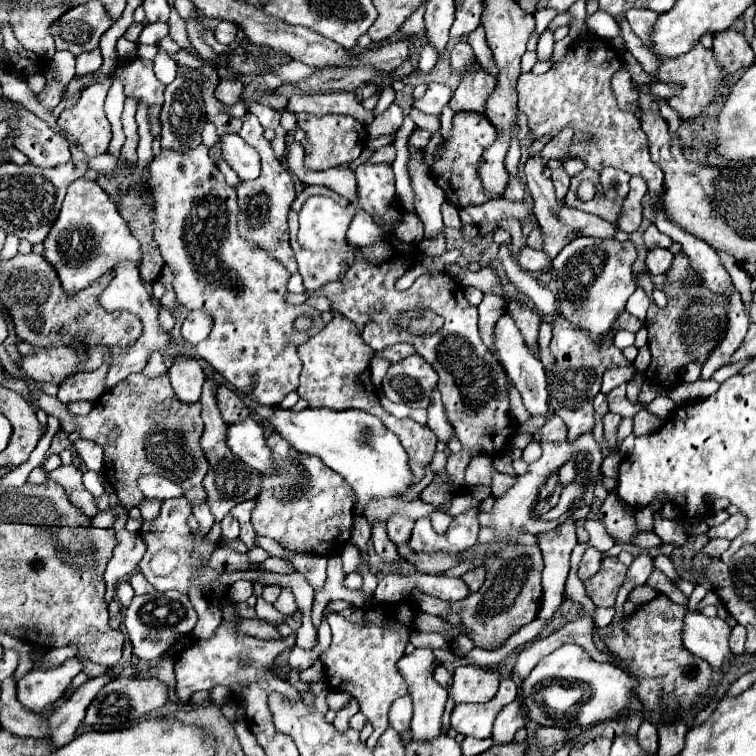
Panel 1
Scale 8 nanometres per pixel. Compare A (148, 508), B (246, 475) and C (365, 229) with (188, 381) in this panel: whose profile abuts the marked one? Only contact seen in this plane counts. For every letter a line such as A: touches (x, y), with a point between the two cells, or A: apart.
A: apart
B: touches (201, 389)
C: apart

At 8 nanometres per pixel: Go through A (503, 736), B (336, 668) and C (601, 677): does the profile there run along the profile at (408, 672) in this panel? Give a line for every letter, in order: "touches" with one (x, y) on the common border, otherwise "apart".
A: apart
B: touches (401, 674)
C: apart

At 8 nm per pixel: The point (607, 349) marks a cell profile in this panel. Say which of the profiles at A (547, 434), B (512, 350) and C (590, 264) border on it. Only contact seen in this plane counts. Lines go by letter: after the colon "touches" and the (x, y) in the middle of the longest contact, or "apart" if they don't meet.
A: touches (563, 423)
B: touches (548, 387)
C: touches (583, 330)

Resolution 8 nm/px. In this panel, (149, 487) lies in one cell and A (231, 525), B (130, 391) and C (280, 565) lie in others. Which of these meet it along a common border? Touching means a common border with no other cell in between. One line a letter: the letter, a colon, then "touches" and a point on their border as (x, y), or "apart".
A: apart
B: touches (159, 475)
C: apart

